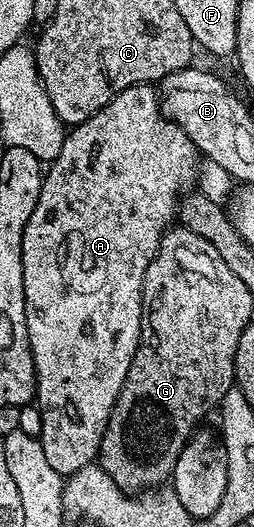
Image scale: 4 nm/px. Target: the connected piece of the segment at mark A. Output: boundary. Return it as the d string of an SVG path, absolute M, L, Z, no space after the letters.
M136 83L123 89L123 93L103 105L103 109L99 109L87 121L76 124L66 134L63 149L59 149L59 157L55 157L44 172L39 201L35 201L31 221L27 221L27 229L23 229L23 293L27 313L27 337L37 370L35 404L42 415L40 440L51 469L55 469L55 473L63 477L90 466L98 458L113 406L123 389L123 381L127 381L127 369L131 369L131 361L141 340L143 277L147 273L147 265L151 265L151 261L157 256L167 228L178 218L182 194L188 192L192 188L189 186L197 179L197 159L199 160L199 152L191 137L187 137L187 133L183 133L177 123L173 123L161 112L158 88L148 83Z

